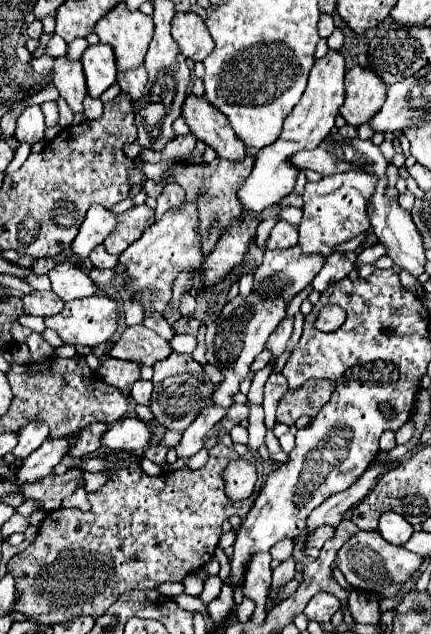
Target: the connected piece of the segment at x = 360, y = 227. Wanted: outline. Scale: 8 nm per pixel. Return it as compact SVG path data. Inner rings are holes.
M361 168L323 176L319 182L307 182L303 194L305 198L303 220L299 224L299 246L303 250L303 256L319 254L327 258L335 252L333 246L339 246L363 234L369 226L367 204L375 194L375 188L377 188L377 176Z

